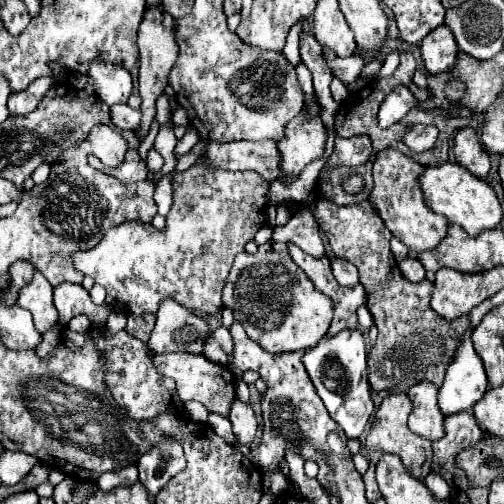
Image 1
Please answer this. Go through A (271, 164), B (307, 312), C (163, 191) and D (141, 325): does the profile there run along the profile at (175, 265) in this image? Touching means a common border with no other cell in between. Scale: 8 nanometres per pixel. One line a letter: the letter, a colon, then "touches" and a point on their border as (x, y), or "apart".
A: touches (236, 170)
B: touches (227, 276)
C: touches (174, 196)
D: touches (140, 314)

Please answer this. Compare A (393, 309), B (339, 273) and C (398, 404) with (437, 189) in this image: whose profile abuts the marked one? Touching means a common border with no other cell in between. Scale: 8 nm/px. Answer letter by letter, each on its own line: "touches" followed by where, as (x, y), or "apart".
A: apart
B: apart
C: apart

